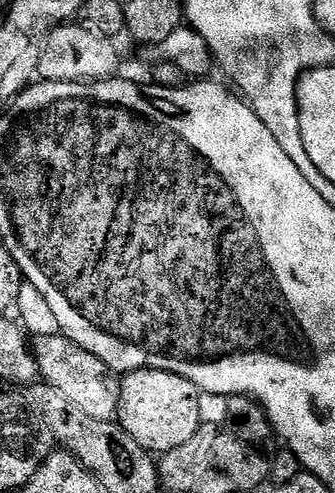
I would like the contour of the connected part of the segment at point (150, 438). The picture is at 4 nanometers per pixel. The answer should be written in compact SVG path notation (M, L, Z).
M139 368L136 372L126 373L118 381L118 385L117 423L148 452L162 454L169 450L177 450L177 446L185 446L185 442L189 442L189 438L193 438L193 434L199 429L201 423L198 416L200 391L196 384L189 382L189 378L181 378L181 374L162 372L156 368Z

